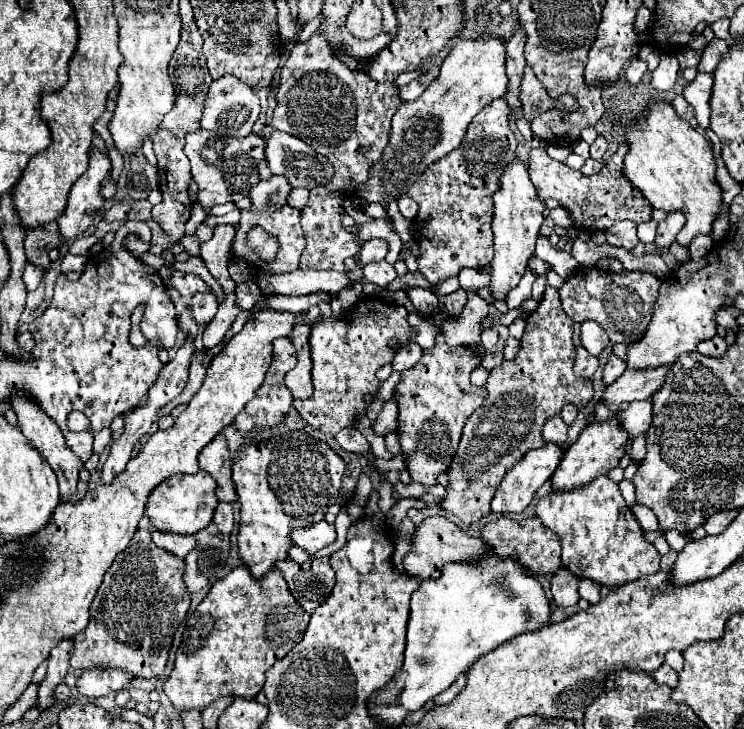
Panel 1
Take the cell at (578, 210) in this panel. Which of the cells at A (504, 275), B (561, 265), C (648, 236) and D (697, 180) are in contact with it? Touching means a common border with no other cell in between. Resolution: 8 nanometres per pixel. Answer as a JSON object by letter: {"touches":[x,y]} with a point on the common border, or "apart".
{"A":{"touches":[534,186]},"B":"apart","C":{"touches":[644,222]},"D":{"touches":[631,181]}}

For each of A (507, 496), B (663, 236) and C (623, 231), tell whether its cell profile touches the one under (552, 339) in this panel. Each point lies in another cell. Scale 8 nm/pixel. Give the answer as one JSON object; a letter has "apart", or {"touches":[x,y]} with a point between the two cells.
{"A":{"touches":[508,470]},"B":"apart","C":"apart"}

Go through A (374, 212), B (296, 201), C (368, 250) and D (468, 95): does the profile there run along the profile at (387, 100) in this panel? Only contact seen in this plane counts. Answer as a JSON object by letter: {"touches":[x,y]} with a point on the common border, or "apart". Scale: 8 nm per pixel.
{"A":{"touches":[380,218]},"B":{"touches":[308,199]},"C":{"touches":[381,240]},"D":{"touches":[386,146]}}

